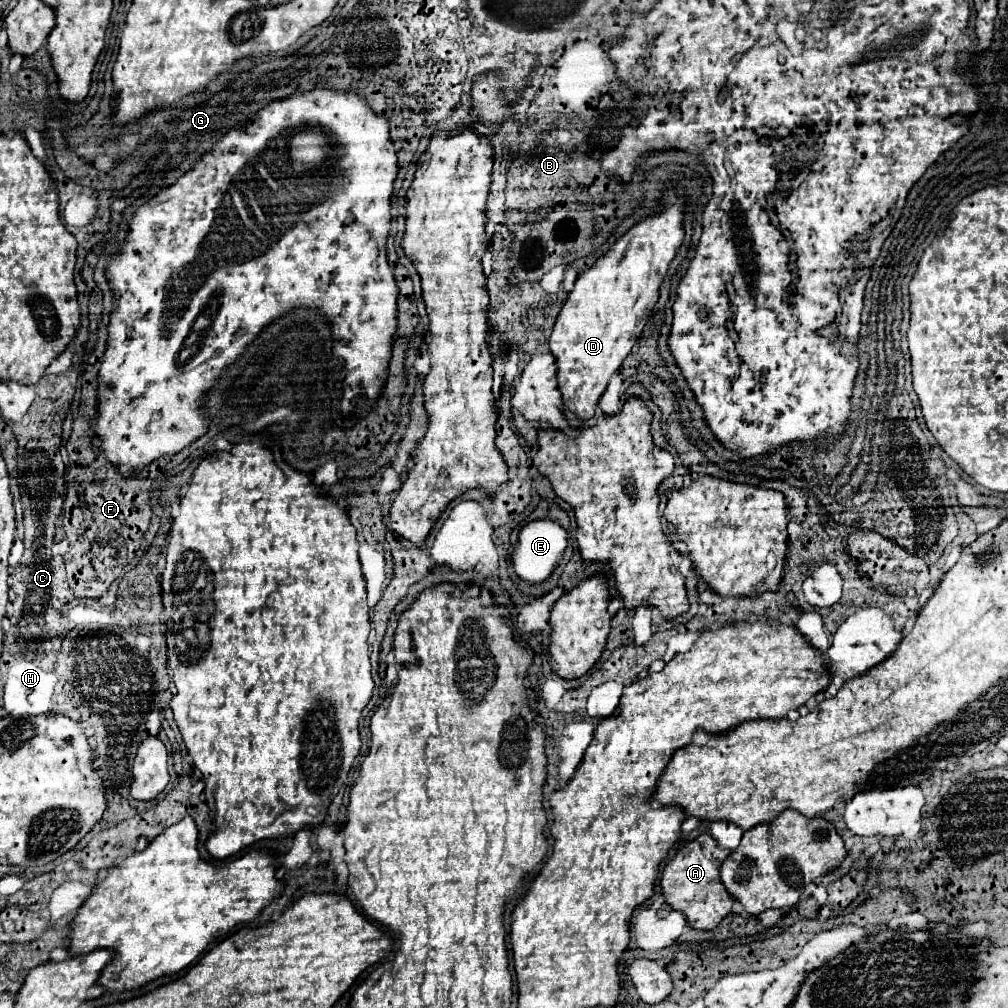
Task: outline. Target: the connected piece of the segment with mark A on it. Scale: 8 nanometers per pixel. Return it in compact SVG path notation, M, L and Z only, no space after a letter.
M709 833L699 835L693 841L687 841L677 855L665 863L663 875L661 875L661 891L667 903L681 911L687 917L687 923L695 929L715 929L721 919L731 913L733 897L725 891L721 879L719 879L719 867L723 859L727 859L729 851L717 847L715 839Z

